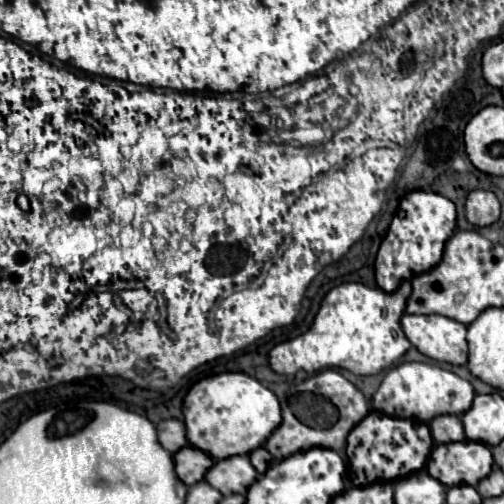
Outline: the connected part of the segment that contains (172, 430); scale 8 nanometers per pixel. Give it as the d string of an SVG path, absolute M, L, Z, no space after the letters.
M166 419L160 421L156 427L158 427L158 439L162 439L162 447L166 447L166 451L170 451L172 455L188 445L186 427L182 421Z

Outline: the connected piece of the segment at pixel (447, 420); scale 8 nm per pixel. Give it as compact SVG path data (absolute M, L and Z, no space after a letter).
M438 415L430 421L430 431L436 439L436 443L452 443L452 441L464 441L464 427L460 417L456 415Z

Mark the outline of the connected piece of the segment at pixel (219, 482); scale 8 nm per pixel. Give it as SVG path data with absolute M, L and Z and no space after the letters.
M238 455L230 459L216 461L214 467L206 473L206 481L222 491L222 495L246 495L248 487L256 481L256 469L250 463L248 455Z

